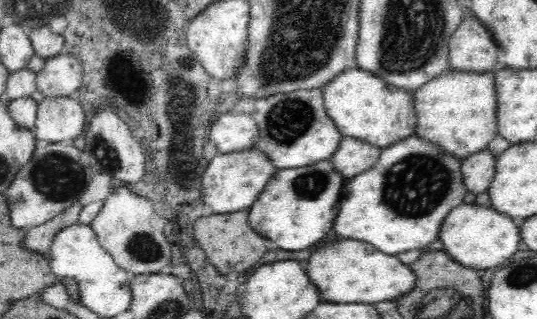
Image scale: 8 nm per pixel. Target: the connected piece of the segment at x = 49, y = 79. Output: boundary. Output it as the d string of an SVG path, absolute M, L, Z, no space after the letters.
M60 54L46 59L44 67L36 75L37 91L46 97L68 97L71 93L81 88L83 80L83 69L74 57Z

